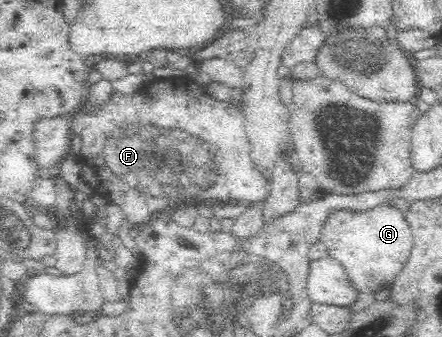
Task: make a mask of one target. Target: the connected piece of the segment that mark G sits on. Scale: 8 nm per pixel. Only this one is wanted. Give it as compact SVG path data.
M380 204L372 210L354 212L336 208L328 212L322 224L320 242L328 248L328 254L335 258L360 286L360 290L382 290L390 287L394 278L408 262L413 245L413 232L409 222L396 206Z

